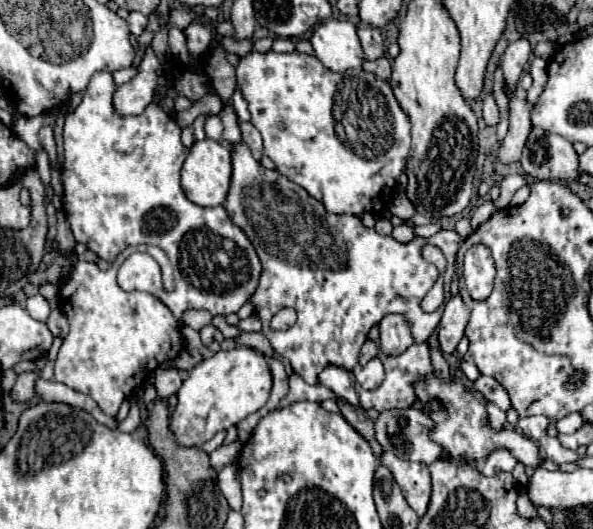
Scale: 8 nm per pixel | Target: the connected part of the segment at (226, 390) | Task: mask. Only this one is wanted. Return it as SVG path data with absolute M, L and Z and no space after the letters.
M236 347L230 351L218 351L210 359L200 361L184 379L180 391L178 391L178 407L170 415L170 431L178 445L182 447L200 447L204 441L214 437L214 433L228 429L236 425L238 421L246 419L250 413L256 413L264 407L268 401L272 387L272 375L268 369L268 363L262 353L250 349L250 347Z

